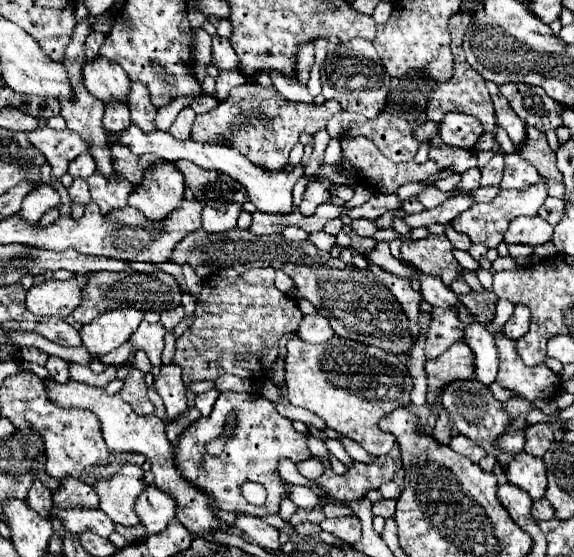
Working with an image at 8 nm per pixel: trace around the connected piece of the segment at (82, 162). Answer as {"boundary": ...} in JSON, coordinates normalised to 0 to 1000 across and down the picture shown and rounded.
{"boundary":[[[146,273],[146,280],[136,280],[132,287],[125,287],[118,294],[118,312],[125,320],[153,320],[164,309],[167,309],[167,294],[153,273]]]}

